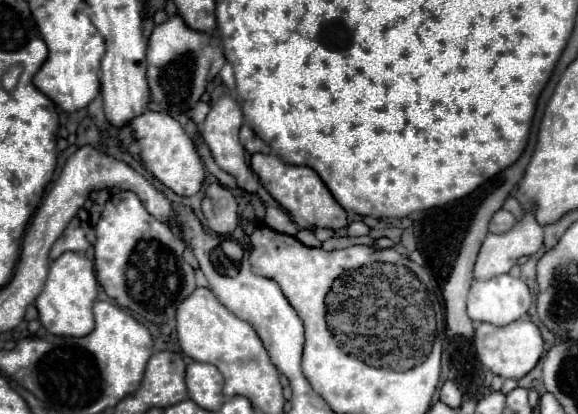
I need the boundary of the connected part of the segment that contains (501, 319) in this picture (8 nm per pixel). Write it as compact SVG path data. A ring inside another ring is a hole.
M510 274L490 280L474 280L468 292L468 316L474 322L506 326L526 316L532 304L530 288L524 280Z

